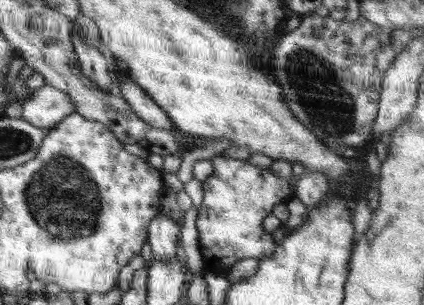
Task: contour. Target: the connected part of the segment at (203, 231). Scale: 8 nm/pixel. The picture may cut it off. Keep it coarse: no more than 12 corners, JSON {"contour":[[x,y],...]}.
{"contour":[[210,160],[198,209],[206,271],[277,250],[263,220],[293,181],[247,160]]}

